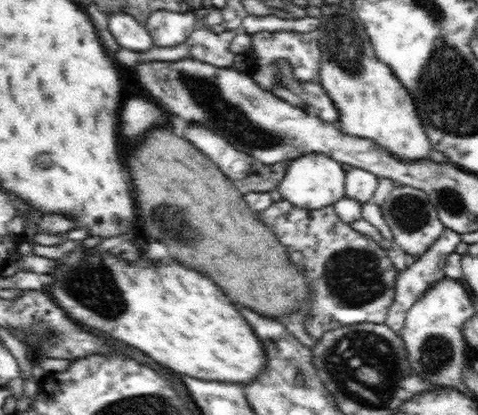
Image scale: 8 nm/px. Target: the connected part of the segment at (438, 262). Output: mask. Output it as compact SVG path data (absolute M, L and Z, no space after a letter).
M446 228L445 232L441 234L441 238L439 238L427 252L419 256L414 262L409 263L408 267L398 274L398 277L396 278L395 300L393 300L390 312L385 320L387 326L393 329L395 333L399 334L399 332L401 332L406 320L407 312L411 310L411 306L419 300L419 297L429 287L432 287L438 280L441 280L446 276L445 262L447 256L455 252L455 249L460 242L462 242L461 234L454 232L451 228Z

